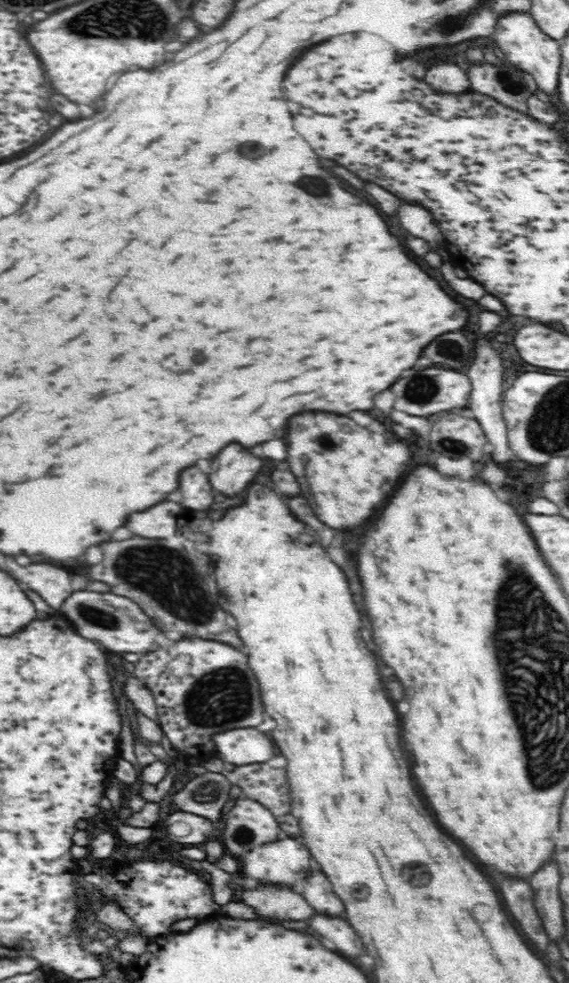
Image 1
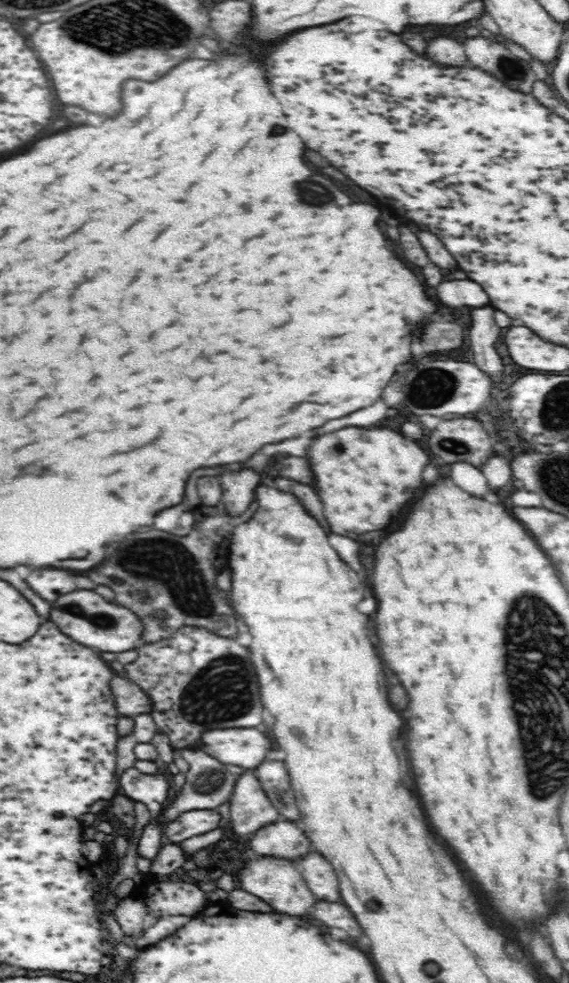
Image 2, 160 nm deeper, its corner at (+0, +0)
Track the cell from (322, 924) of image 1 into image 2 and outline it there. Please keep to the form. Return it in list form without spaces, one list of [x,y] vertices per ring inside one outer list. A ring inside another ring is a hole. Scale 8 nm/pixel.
[[[320,900],[314,904],[310,914],[316,920],[324,922],[326,926],[344,930],[352,938],[358,938],[362,934],[360,926],[356,926],[356,918],[352,918],[352,914],[348,914],[348,910],[344,910],[344,904],[340,904],[340,902],[322,902]]]

